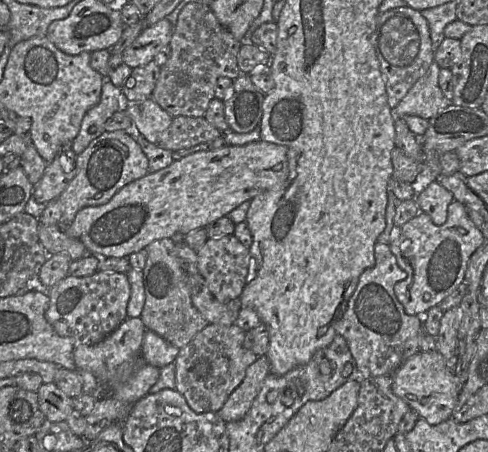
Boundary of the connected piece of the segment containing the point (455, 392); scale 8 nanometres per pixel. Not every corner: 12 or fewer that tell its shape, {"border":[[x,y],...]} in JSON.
{"border":[[437,350],[392,374],[393,393],[430,425],[452,418],[461,388]]}

